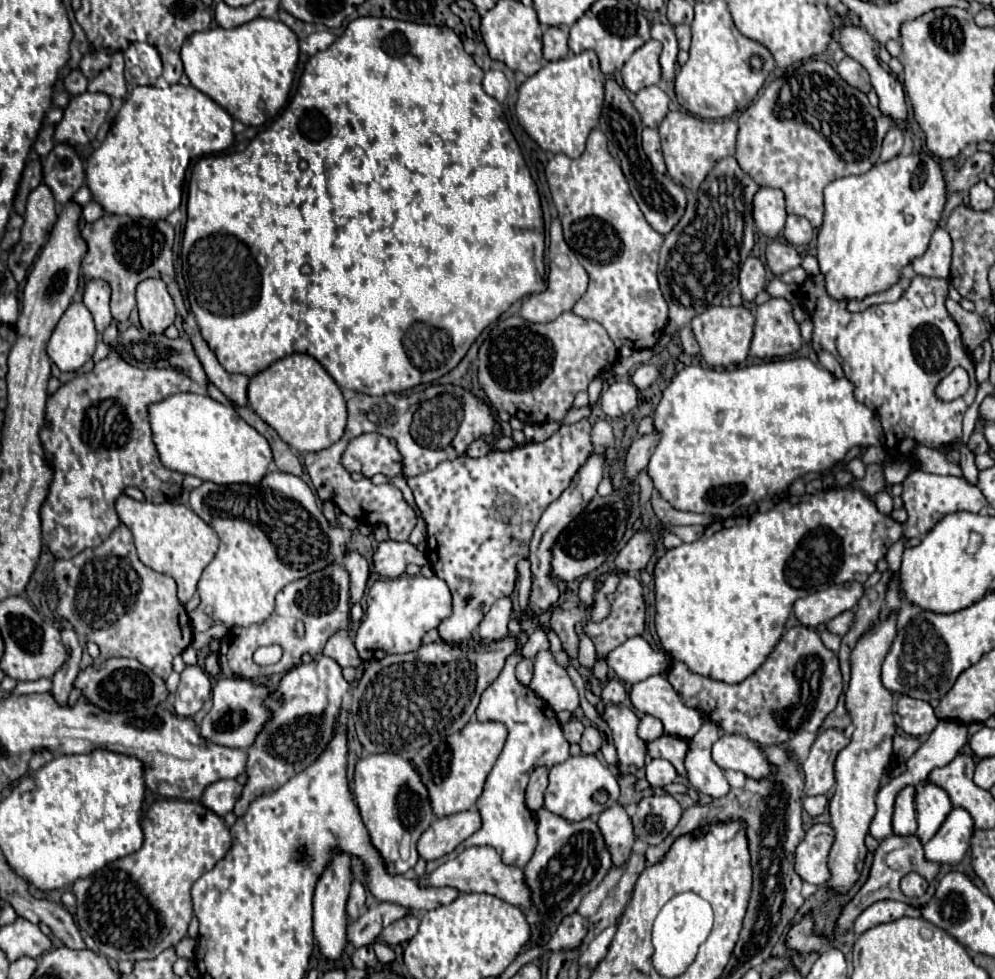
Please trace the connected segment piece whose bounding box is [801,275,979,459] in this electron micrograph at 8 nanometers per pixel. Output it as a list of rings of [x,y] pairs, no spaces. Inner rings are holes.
[[[821,275],[809,277],[801,285],[801,303],[815,327],[813,349],[825,349],[837,358],[845,377],[855,385],[855,399],[877,413],[885,431],[887,453],[893,457],[899,455],[899,459],[909,457],[917,445],[929,449],[955,445],[961,439],[963,415],[975,401],[979,387],[975,365],[961,343],[959,327],[945,309],[947,285],[947,279],[917,275],[897,303],[873,305],[863,313],[853,313],[847,325],[844,325],[846,302],[835,301],[827,295]],[[955,367],[963,367],[971,375],[971,387],[965,397],[941,401],[935,389]]]

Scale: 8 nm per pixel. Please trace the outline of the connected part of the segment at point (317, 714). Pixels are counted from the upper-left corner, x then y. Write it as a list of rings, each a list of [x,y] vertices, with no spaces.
[[[323,651],[315,653],[309,663],[299,663],[297,667],[293,667],[291,671],[287,671],[283,675],[283,679],[279,681],[279,687],[275,691],[275,697],[271,697],[271,701],[267,701],[267,705],[271,705],[271,709],[273,709],[273,719],[265,725],[263,733],[259,733],[259,737],[255,739],[255,745],[251,745],[251,749],[247,749],[247,753],[249,753],[249,761],[247,761],[249,781],[245,783],[243,797],[237,801],[237,805],[233,809],[233,813],[237,817],[245,813],[247,805],[255,797],[265,795],[265,793],[273,793],[283,783],[287,783],[293,775],[297,775],[307,765],[311,765],[311,761],[315,761],[315,757],[325,749],[327,741],[331,741],[335,719],[339,715],[339,709],[341,709],[341,699],[347,693],[347,689],[349,689],[349,683],[343,679],[341,667],[331,657],[323,655]]]

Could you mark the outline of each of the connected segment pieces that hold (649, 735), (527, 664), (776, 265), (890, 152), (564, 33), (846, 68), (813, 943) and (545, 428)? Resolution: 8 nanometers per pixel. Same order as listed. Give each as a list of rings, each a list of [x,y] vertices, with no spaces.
[[[645,715],[641,721],[639,721],[639,727],[637,727],[637,735],[649,743],[649,741],[655,741],[659,735],[663,735],[663,725],[659,719],[651,717],[651,715]]]
[[[521,661],[515,669],[515,675],[517,675],[517,681],[523,683],[523,685],[529,685],[531,677],[533,677],[533,663],[531,661]]]
[[[773,241],[767,247],[767,265],[775,275],[779,275],[779,273],[785,273],[793,267],[799,267],[801,265],[801,255],[797,253],[797,249],[793,245]]]
[[[889,129],[889,133],[885,135],[885,141],[883,141],[883,151],[881,151],[881,157],[879,161],[891,161],[895,159],[899,153],[901,153],[901,147],[903,147],[903,131],[901,129]]]
[[[559,25],[559,27],[547,27],[543,31],[543,57],[547,61],[557,61],[569,55],[569,27]]]
[[[845,57],[837,65],[837,73],[841,75],[843,81],[847,81],[851,87],[855,87],[855,89],[859,89],[863,93],[869,93],[873,89],[867,69],[863,69],[863,65],[859,65],[859,61],[855,61],[851,57]]]
[[[805,917],[799,925],[793,925],[787,933],[787,945],[795,951],[817,951],[827,943],[827,937],[821,935],[813,935],[813,923],[809,917]]]
[[[533,423],[525,425],[523,433],[529,441],[545,441],[553,431],[557,431],[561,425],[559,423]]]

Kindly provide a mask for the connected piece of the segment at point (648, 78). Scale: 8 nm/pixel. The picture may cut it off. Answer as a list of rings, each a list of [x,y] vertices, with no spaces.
[[[649,39],[643,47],[639,47],[631,59],[623,65],[621,77],[623,85],[631,93],[639,93],[645,87],[657,85],[661,81],[661,65],[659,65],[661,45],[655,39]]]

